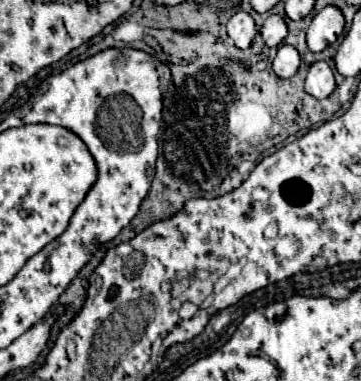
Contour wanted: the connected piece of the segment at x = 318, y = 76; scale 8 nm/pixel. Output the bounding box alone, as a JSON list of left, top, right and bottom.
[305,61,335,99]

